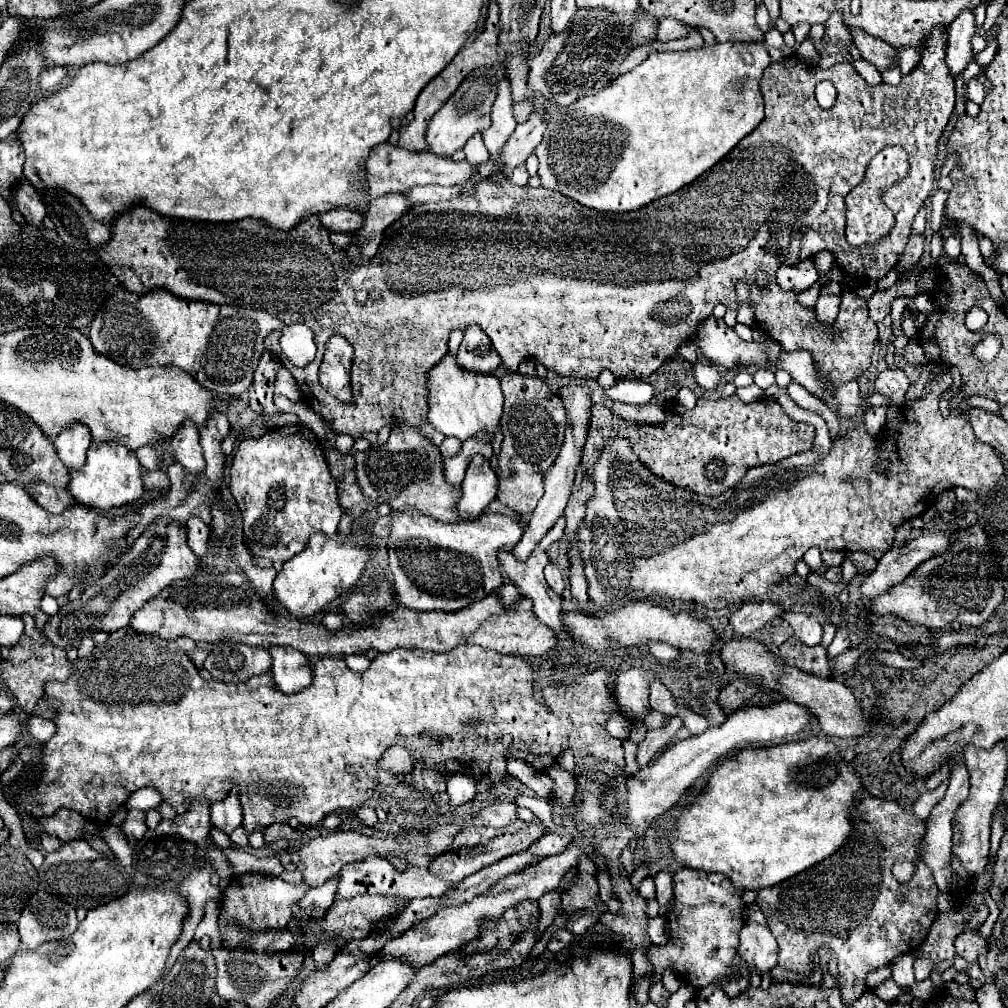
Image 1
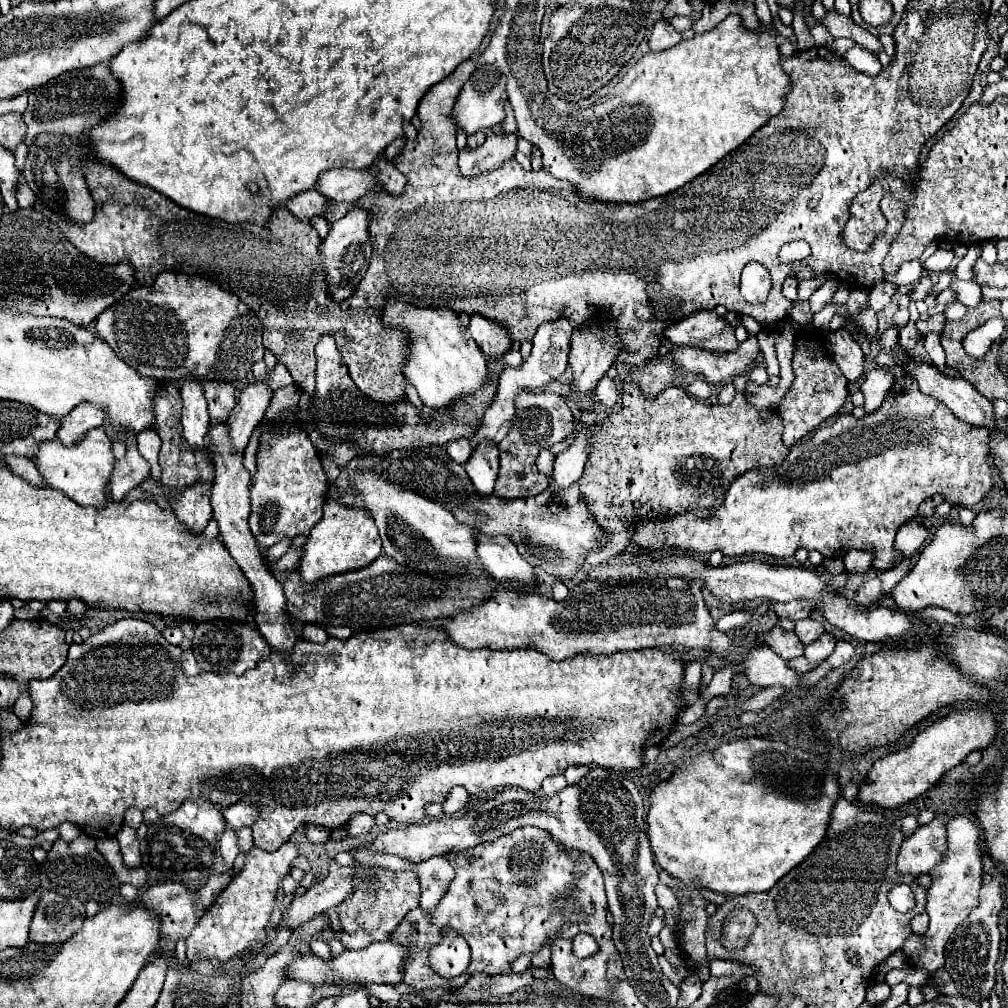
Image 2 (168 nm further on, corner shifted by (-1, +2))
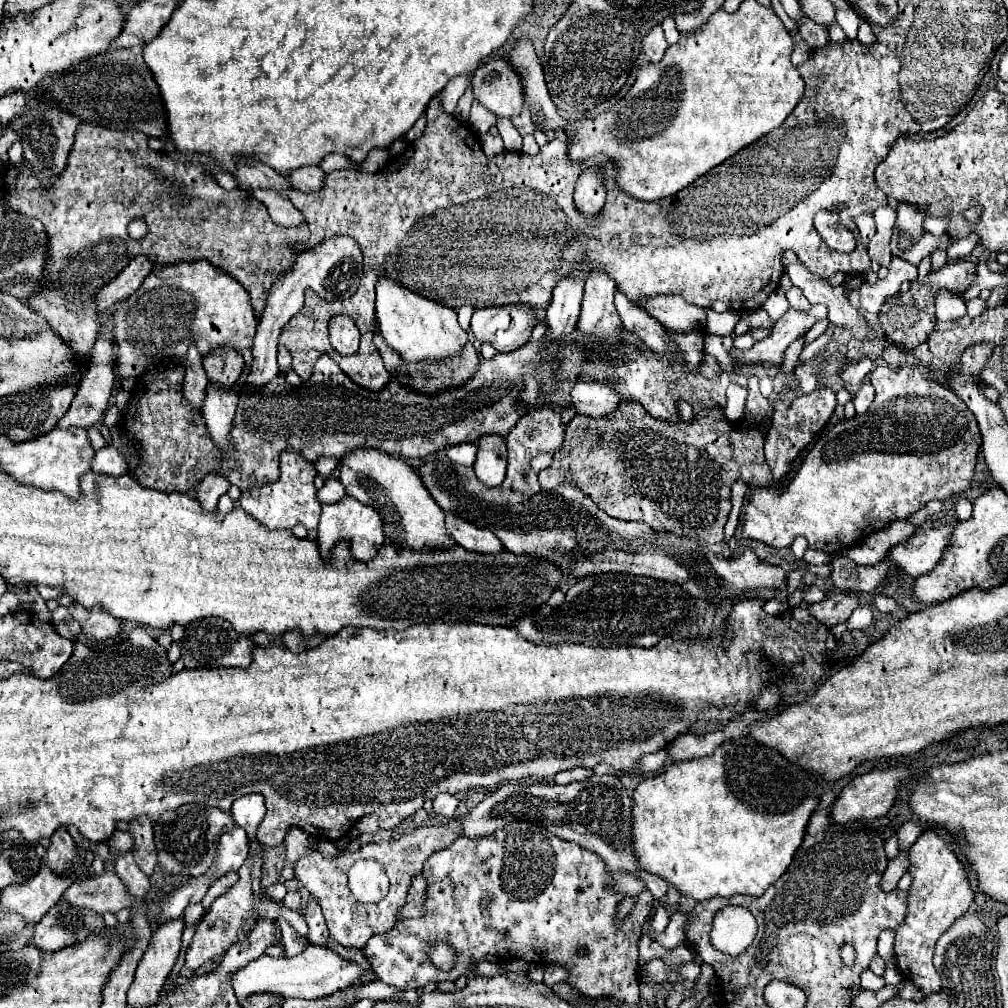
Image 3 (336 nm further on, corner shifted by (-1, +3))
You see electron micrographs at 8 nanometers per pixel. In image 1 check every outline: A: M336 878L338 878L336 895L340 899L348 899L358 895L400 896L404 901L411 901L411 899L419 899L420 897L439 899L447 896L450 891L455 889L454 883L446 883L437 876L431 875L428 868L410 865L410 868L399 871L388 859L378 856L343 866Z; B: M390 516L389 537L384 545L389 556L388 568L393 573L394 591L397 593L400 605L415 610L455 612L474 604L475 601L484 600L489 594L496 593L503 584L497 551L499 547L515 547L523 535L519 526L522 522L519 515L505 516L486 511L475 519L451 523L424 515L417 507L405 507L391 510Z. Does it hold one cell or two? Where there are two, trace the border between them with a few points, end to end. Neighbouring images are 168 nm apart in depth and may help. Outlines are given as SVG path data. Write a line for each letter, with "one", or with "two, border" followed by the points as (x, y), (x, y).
A: one
B: one

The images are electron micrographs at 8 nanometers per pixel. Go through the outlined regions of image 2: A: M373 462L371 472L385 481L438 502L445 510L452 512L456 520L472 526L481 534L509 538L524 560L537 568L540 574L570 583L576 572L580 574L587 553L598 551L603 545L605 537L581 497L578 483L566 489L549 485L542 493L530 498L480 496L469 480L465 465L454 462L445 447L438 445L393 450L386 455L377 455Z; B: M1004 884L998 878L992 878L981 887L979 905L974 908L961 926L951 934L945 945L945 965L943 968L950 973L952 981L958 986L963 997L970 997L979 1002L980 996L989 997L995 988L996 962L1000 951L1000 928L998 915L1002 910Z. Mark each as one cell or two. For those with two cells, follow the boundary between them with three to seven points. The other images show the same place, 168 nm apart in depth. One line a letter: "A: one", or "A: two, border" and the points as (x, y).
A: one
B: one

